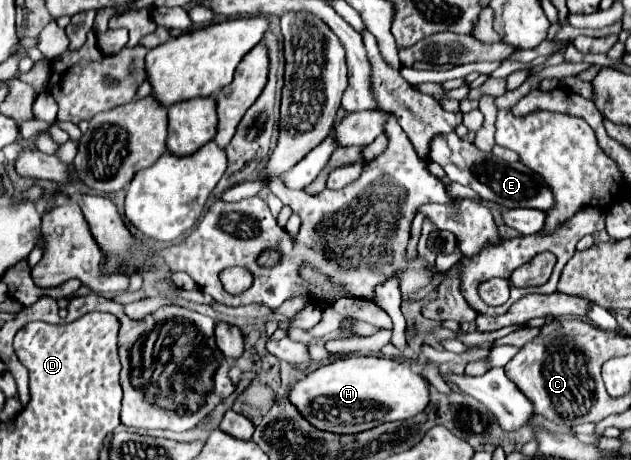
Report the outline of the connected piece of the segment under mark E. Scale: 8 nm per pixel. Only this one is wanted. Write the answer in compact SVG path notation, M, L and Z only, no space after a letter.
M454 132L446 136L436 136L432 140L430 158L444 168L448 180L472 188L486 202L494 202L504 208L552 208L552 192L548 192L544 180L540 180L540 176L536 176L530 168L524 168L524 164L520 162L504 162L492 152L482 152L474 144L458 138Z

